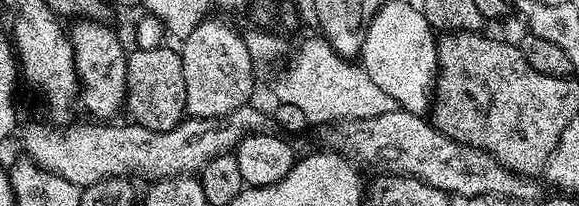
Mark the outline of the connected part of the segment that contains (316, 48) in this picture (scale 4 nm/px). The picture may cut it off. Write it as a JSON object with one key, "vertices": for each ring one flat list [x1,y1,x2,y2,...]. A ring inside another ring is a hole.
{"vertices":[[320,35,310,37,299,45,292,65,284,75,277,79,274,85,274,95,278,103,299,107,299,110,303,111,307,124,310,125,314,123,321,124,320,126,329,125,343,118,367,119,399,110,398,103,371,80,361,64,336,54,326,39]]}

